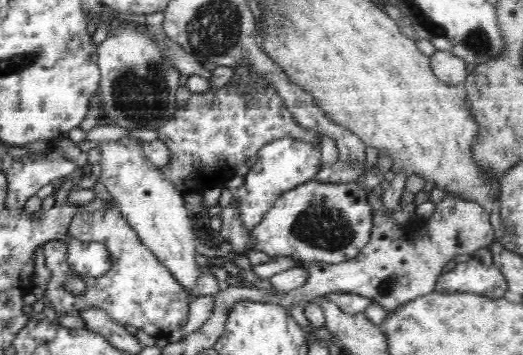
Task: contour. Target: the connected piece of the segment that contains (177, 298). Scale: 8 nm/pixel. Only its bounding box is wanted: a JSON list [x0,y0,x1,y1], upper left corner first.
[42,209,191,339]

